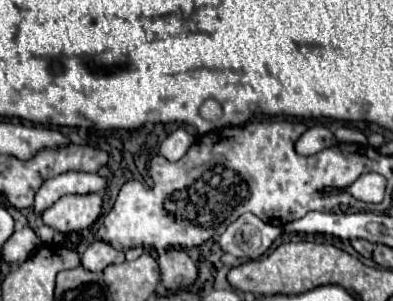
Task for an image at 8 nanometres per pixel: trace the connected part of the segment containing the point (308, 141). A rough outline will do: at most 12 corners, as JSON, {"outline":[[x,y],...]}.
{"outline":[[325,126],[309,128],[295,150],[303,156],[335,144]]}

